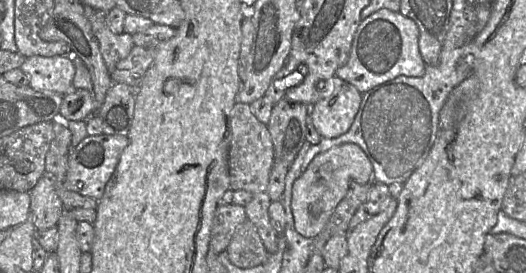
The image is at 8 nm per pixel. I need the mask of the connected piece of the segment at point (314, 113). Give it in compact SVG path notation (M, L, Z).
M334 76L317 84L319 100L309 106L309 116L322 138L346 133L359 110L362 93L349 82Z

